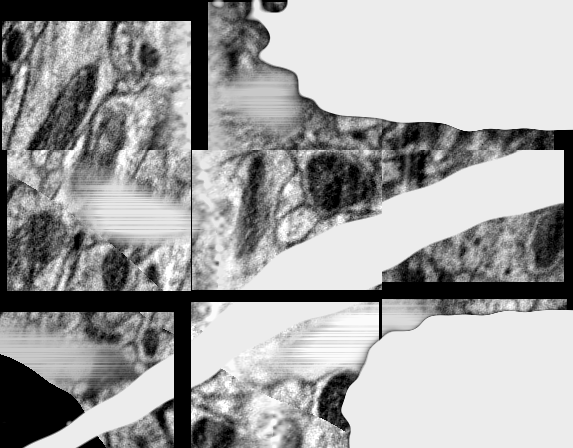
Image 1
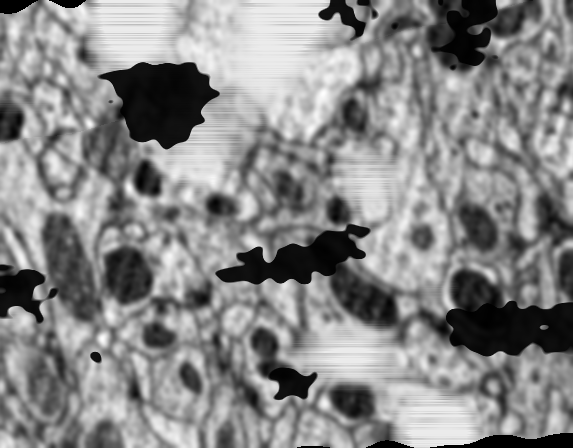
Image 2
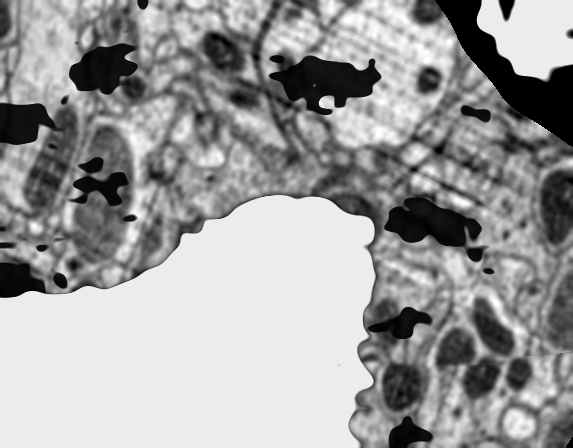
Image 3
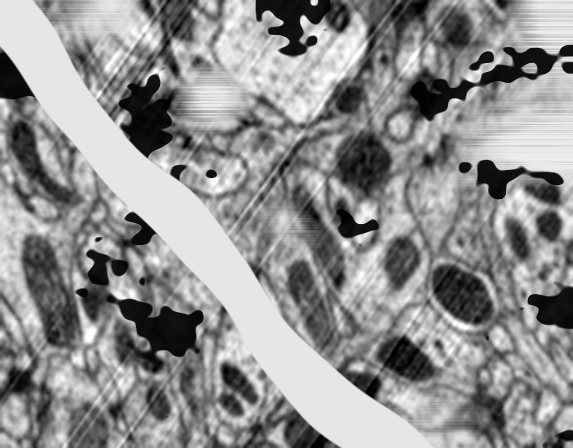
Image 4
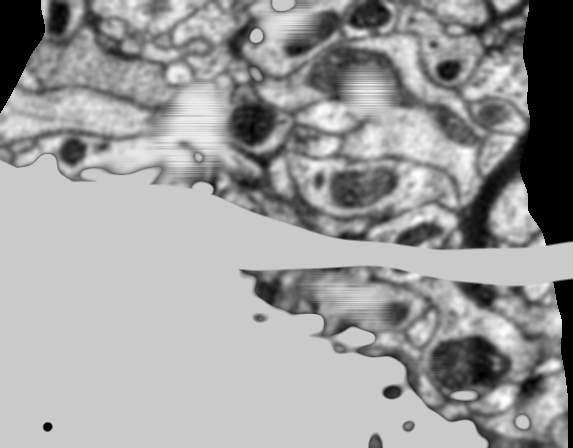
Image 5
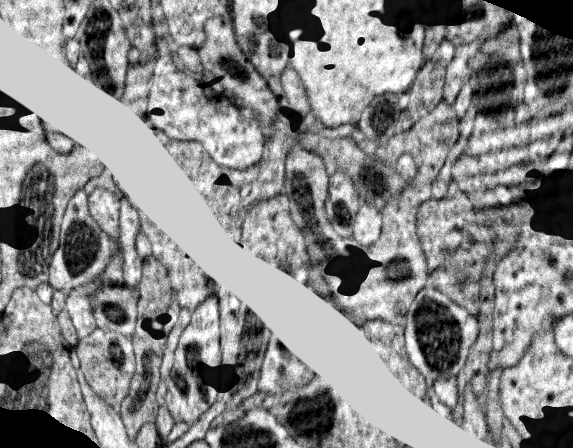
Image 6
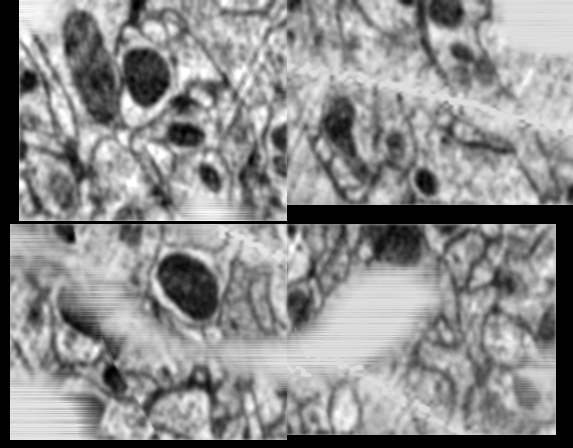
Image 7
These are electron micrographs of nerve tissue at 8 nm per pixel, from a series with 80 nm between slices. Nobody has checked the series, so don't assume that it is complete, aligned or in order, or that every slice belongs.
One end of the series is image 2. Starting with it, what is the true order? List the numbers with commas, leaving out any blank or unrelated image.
2, 7, 6, 4, 1, 3, 5

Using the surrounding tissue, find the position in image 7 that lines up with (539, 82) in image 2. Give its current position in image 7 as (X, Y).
(481, 278)

